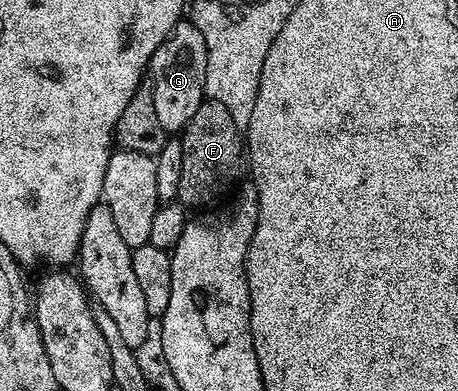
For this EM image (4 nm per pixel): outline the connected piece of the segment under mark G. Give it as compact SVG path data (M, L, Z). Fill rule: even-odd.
M183 18L173 27L171 34L163 38L159 50L149 59L147 69L148 79L151 81L153 97L155 98L155 115L159 118L159 126L163 126L166 134L180 133L191 122L195 110L199 110L202 100L206 99L205 79L207 78L207 42L203 42L203 34L193 25L192 19Z

